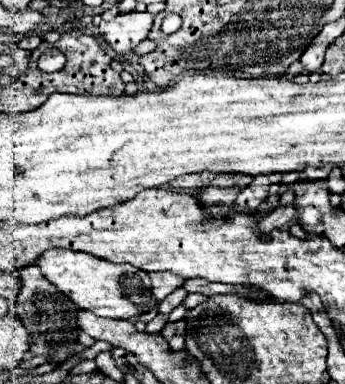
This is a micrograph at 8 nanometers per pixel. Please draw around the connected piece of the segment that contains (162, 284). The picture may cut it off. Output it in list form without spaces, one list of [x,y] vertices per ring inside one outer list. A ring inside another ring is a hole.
[[[152,272],[150,280],[152,280],[154,298],[158,302],[162,298],[166,298],[170,292],[174,292],[178,286],[182,286],[182,282],[184,282],[182,276],[176,276],[176,274],[170,274],[170,272]]]

